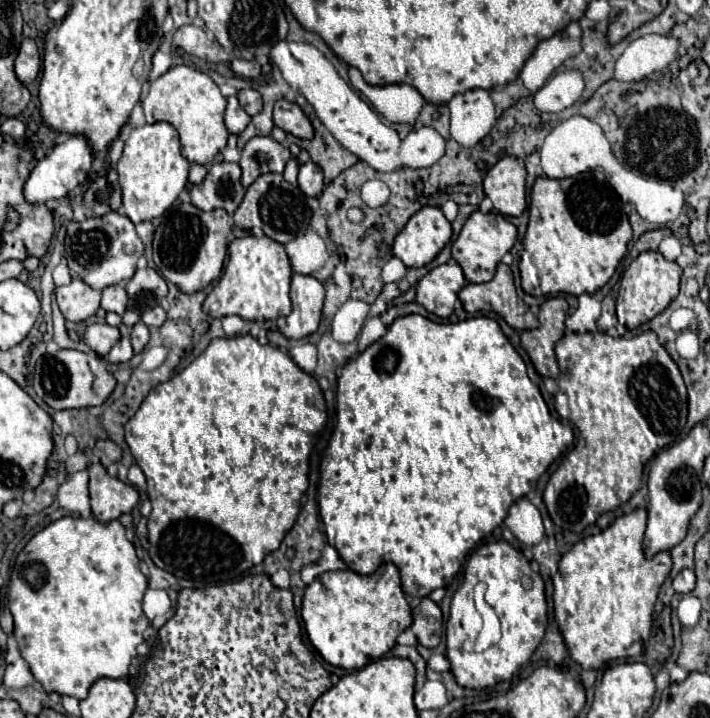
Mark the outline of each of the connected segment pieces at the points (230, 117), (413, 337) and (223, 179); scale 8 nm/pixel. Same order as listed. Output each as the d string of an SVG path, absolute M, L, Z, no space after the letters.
M230 95L226 101L228 101L228 105L226 105L226 113L224 113L224 123L230 133L240 135L246 129L246 125L250 123L250 115L240 107L236 95Z
M422 315L398 317L388 333L372 343L364 353L350 359L338 377L338 425L330 439L328 449L322 459L322 483L320 483L320 519L324 523L327 543L336 547L344 563L360 573L374 573L380 563L392 561L400 569L404 593L410 597L426 597L434 589L444 587L444 581L460 571L468 553L482 541L494 527L502 525L512 501L530 493L538 477L558 460L574 441L574 431L563 423L554 407L547 405L540 389L530 381L522 357L516 353L512 343L502 333L500 325L490 317L474 317L460 323L434 323Z
M212 163L208 167L206 179L192 187L190 197L192 197L192 203L202 211L212 211L212 209L222 207L232 215L236 211L236 207L240 205L244 193L246 193L246 189L240 183L240 165L238 163Z

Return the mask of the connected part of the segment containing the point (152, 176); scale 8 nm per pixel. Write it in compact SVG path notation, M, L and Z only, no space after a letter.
M152 123L132 129L116 165L122 187L122 209L130 221L142 223L160 217L186 187L188 167L190 163L180 153L178 133L170 123Z

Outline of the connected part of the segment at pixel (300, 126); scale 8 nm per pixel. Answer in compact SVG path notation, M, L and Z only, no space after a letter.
M280 99L274 105L274 125L300 139L314 137L314 129L308 117L302 113L302 109L296 103L290 103L286 99Z

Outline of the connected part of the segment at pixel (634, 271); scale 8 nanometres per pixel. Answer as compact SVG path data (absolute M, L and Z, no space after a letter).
M658 251L640 253L624 271L620 281L618 305L622 305L624 309L624 325L628 329L636 329L642 323L648 323L650 319L654 319L658 313L662 313L678 295L680 277L682 277L682 269L678 267L678 263L664 259L662 253Z

